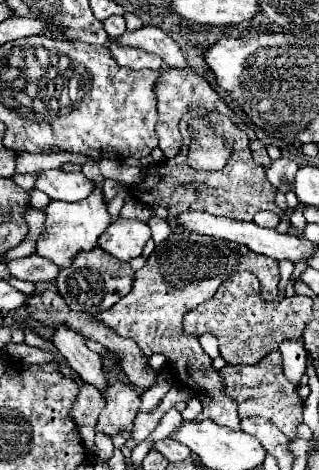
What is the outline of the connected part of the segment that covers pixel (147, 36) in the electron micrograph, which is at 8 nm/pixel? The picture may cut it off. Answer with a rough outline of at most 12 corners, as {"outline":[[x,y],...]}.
{"outline":[[159,28],[109,38],[153,52],[167,66],[187,66],[181,48]]}

